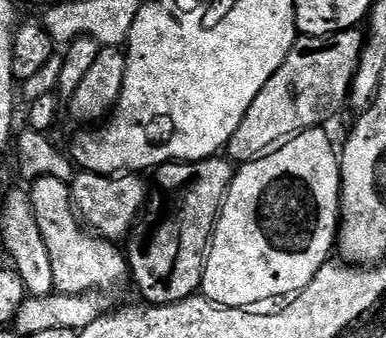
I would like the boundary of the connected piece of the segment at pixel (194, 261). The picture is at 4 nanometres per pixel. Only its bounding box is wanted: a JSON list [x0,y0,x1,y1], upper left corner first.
[128,155,235,305]

